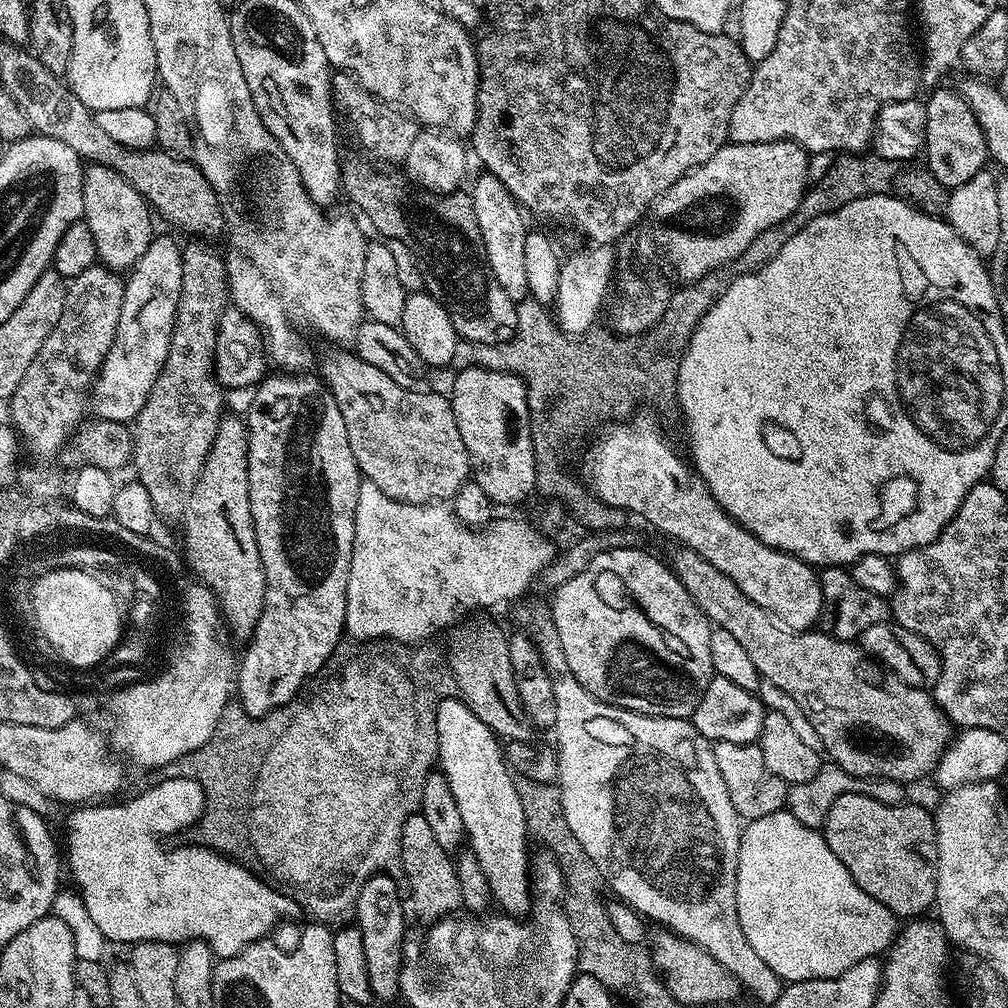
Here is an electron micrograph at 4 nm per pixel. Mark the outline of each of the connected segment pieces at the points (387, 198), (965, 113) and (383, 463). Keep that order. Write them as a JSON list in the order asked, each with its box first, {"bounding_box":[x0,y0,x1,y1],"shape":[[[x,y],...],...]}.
[{"bounding_box":[340,156,517,346],"shape":[[[352,156],[343,161],[340,170],[340,183],[342,185],[343,195],[349,196],[366,215],[372,216],[372,224],[381,232],[384,238],[398,238],[402,242],[406,242],[406,246],[410,246],[410,250],[414,254],[414,258],[418,262],[418,266],[422,270],[422,278],[424,279],[424,288],[429,292],[434,299],[440,300],[442,306],[450,314],[450,322],[454,322],[454,330],[457,337],[461,341],[469,340],[472,344],[500,344],[500,346],[507,345],[511,340],[512,335],[516,332],[516,306],[517,301],[510,298],[510,294],[506,294],[506,290],[502,290],[502,286],[498,286],[498,278],[494,278],[494,270],[490,270],[488,265],[488,259],[486,258],[486,246],[482,242],[482,230],[478,230],[478,218],[474,214],[474,206],[472,205],[471,195],[467,191],[457,190],[454,192],[445,192],[443,194],[439,192],[425,192],[423,190],[412,190],[416,192],[407,192],[407,188],[410,188],[410,180],[403,171],[400,170],[388,170],[392,172],[383,172],[380,168],[371,168],[367,164],[367,159],[362,160],[358,156]]]},{"bounding_box":[923,87,989,190],"shape":[[[955,87],[935,89],[932,97],[926,100],[926,138],[923,155],[928,156],[926,167],[932,171],[934,178],[942,182],[949,190],[962,186],[962,182],[970,182],[974,174],[985,171],[989,163],[988,143],[984,137],[982,126],[970,110],[970,106],[960,96]]]},{"bounding_box":[322,348,470,504],"shape":[[[333,348],[332,354],[322,360],[322,378],[338,402],[338,410],[342,410],[346,438],[350,438],[350,450],[354,450],[361,477],[407,504],[451,501],[470,480],[466,442],[458,431],[451,399],[433,390],[406,390],[355,351]]]}]

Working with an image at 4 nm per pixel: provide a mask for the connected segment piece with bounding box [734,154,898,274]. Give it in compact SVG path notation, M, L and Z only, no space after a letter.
M840 154L833 160L836 161L825 170L820 185L817 188L816 185L809 187L800 205L785 220L758 234L758 238L754 238L754 242L750 242L746 250L742 250L734 265L737 273L755 272L757 268L766 266L766 262L770 262L774 254L778 254L778 250L782 250L782 246L786 246L786 242L790 242L790 238L794 238L794 234L798 234L814 218L836 212L858 198L882 196L892 192L892 183L898 171L897 161L875 154Z

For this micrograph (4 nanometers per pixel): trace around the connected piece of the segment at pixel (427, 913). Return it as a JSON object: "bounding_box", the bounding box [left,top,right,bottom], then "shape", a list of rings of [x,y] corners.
{"bounding_box":[398,814,461,922],"shape":[[[417,814],[406,818],[400,839],[398,864],[404,867],[404,876],[408,879],[406,892],[412,895],[412,904],[418,915],[425,916],[428,922],[435,922],[461,911],[460,887],[453,857],[436,841],[424,816]]]}

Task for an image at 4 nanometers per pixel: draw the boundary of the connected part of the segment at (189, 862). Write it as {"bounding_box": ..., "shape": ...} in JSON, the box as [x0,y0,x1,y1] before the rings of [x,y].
{"bounding_box":[66,802,294,956],"shape":[[[120,802],[110,803],[109,808],[92,807],[96,806],[80,806],[69,811],[72,813],[68,816],[66,864],[72,867],[75,887],[84,897],[91,921],[113,945],[131,946],[142,940],[157,940],[180,946],[190,940],[205,940],[213,950],[224,948],[224,956],[233,956],[248,944],[265,939],[276,919],[294,908],[287,895],[275,892],[278,890],[252,869],[229,860],[222,853],[199,842],[193,842],[189,848],[172,848],[169,852],[160,845],[163,843],[159,839],[138,838],[128,844],[128,812],[120,812]]]}

